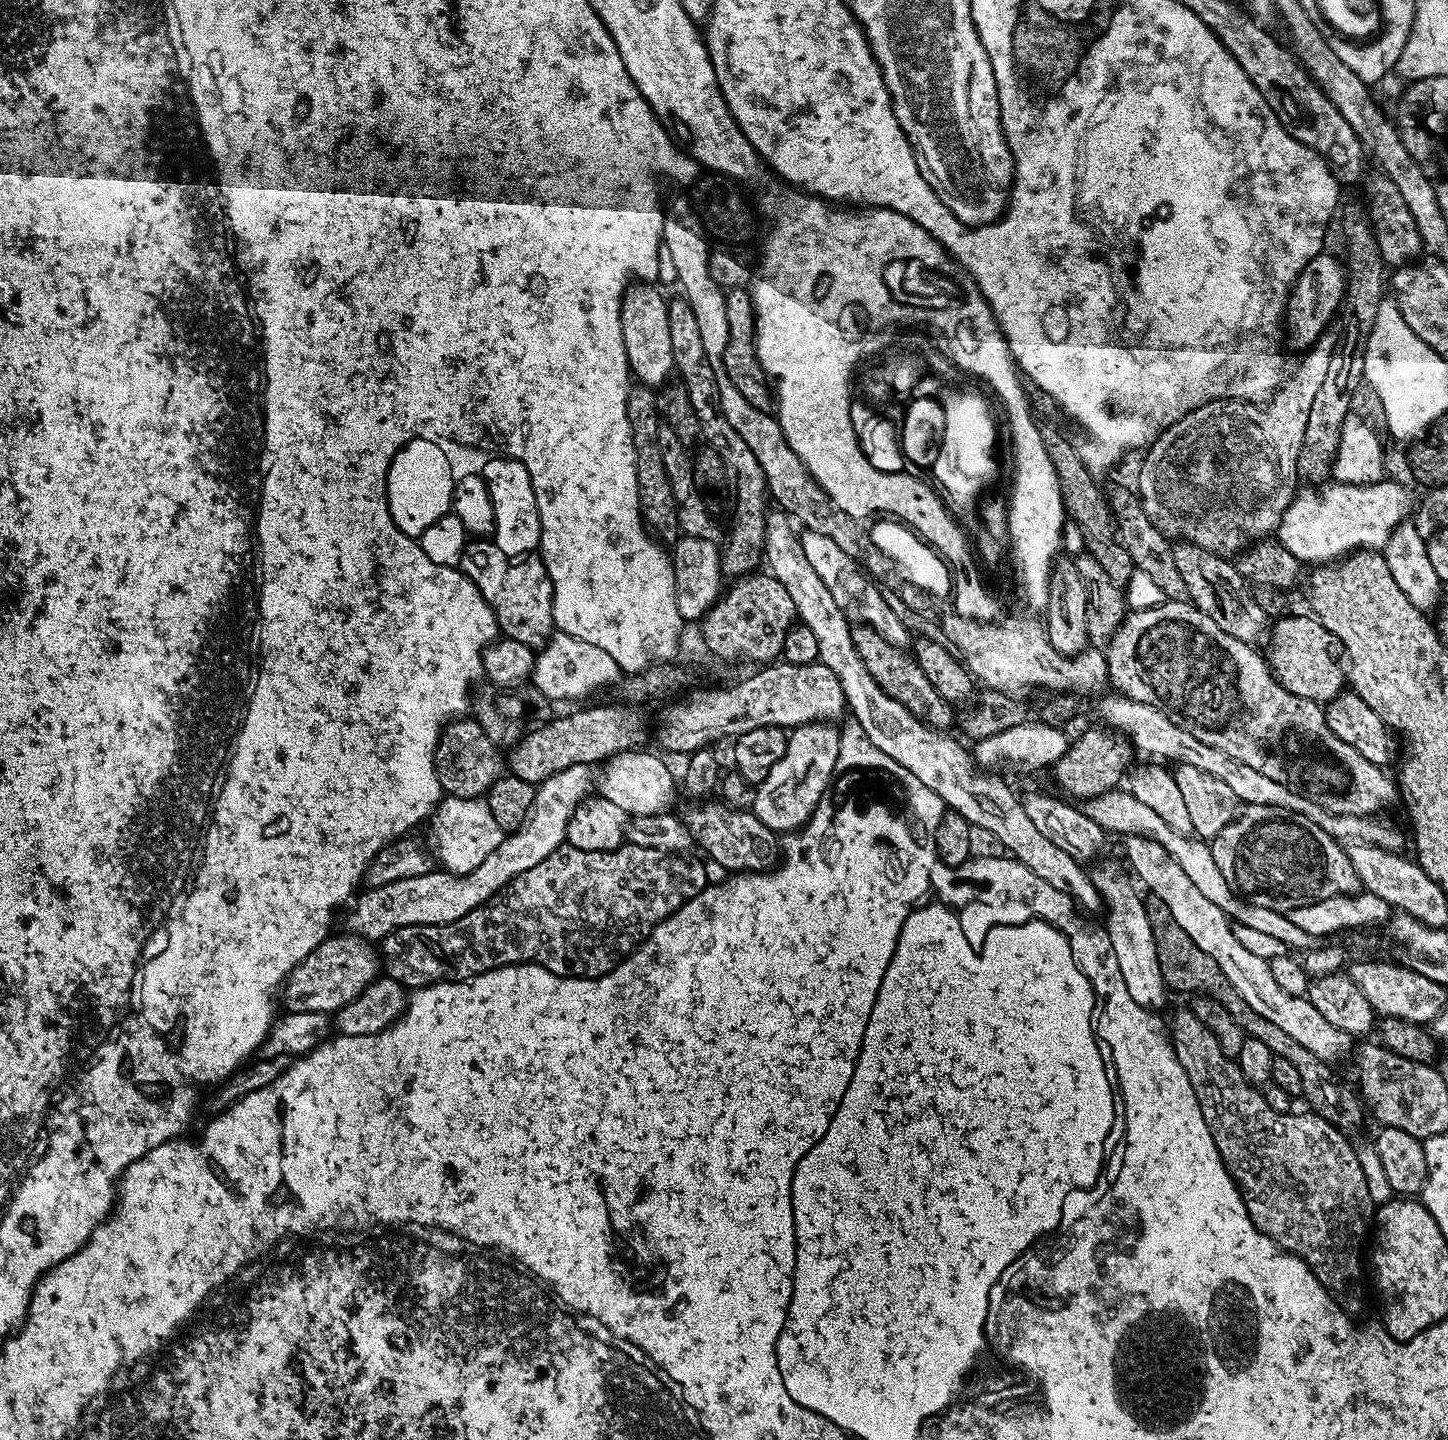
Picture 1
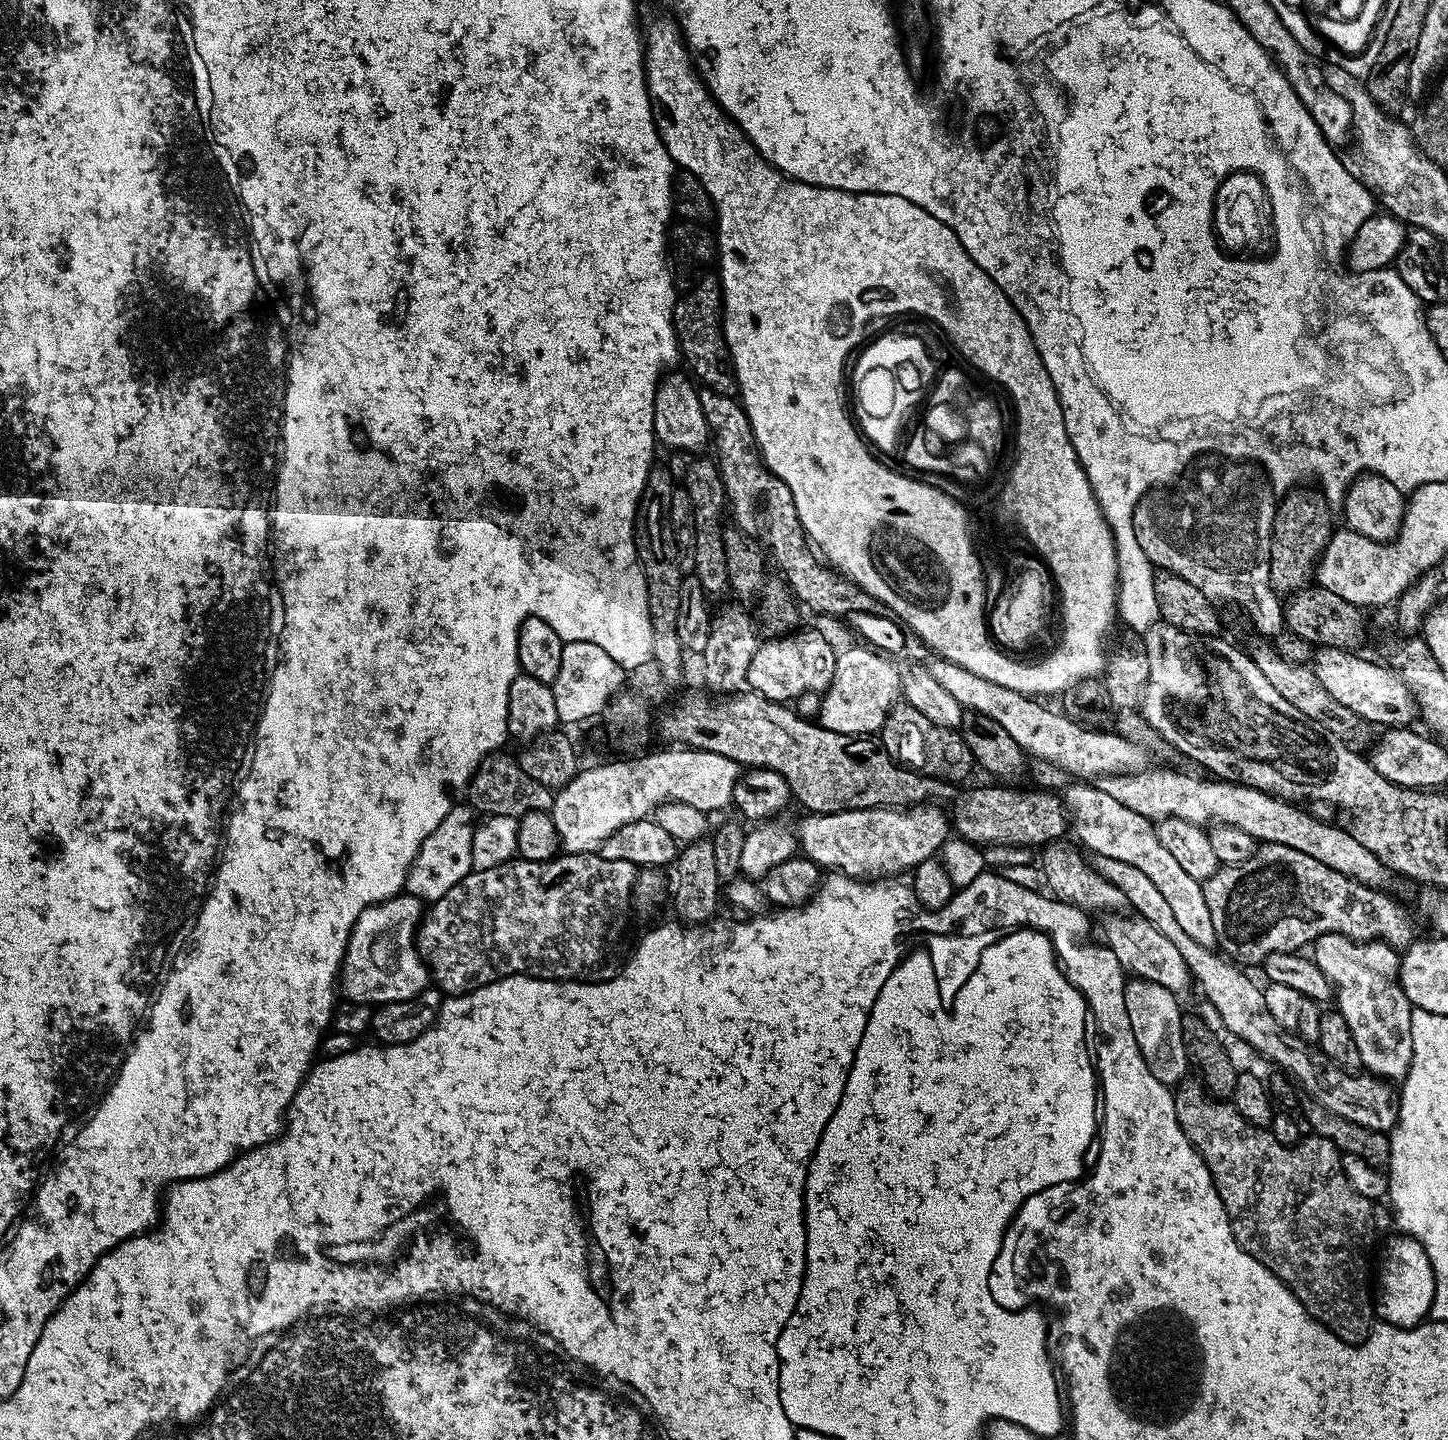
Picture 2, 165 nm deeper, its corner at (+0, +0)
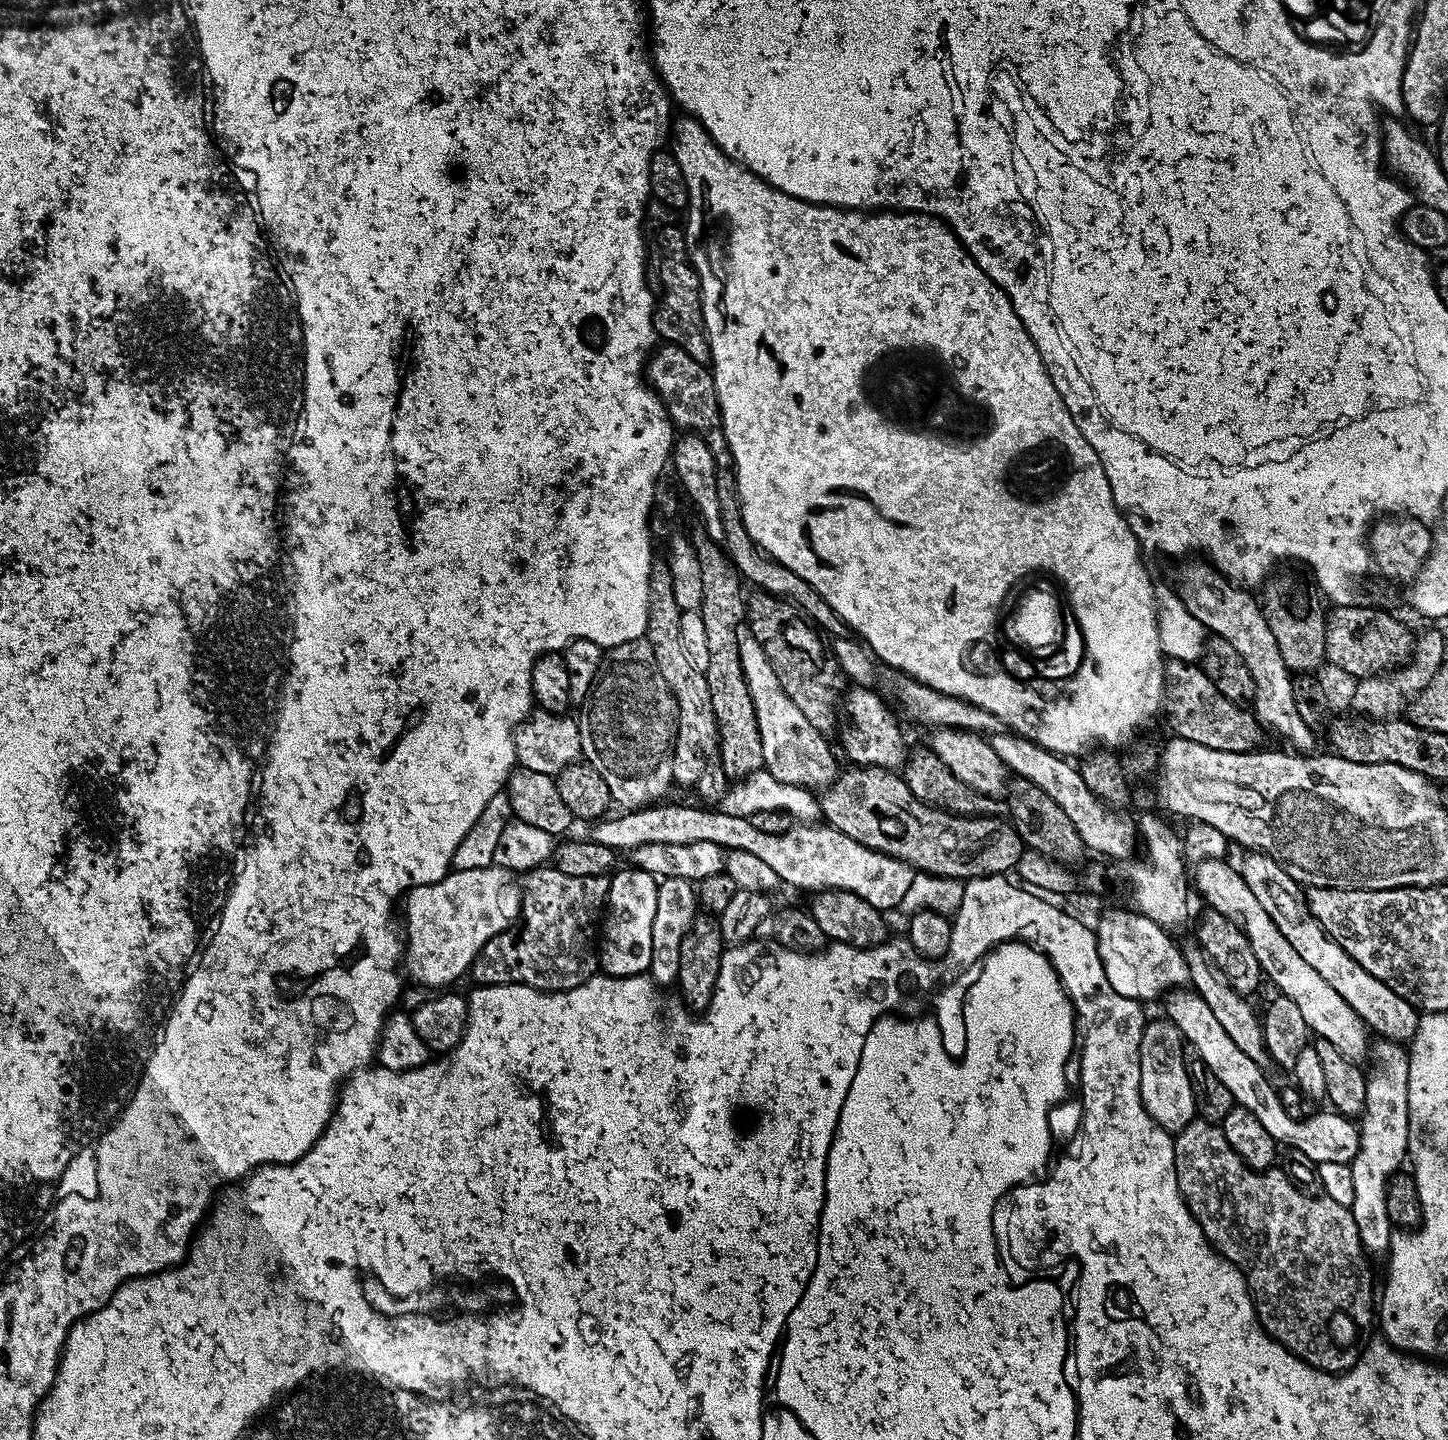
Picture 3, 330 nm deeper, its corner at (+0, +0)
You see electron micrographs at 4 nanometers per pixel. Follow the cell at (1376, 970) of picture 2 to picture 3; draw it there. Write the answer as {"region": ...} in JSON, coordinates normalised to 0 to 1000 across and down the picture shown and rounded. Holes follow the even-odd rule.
{"region":[[[951,722],[946,728],[946,737],[948,742],[945,741],[943,744],[943,765],[942,770],[939,772],[938,776],[938,783],[939,786],[939,798],[937,803],[932,808],[934,817],[935,818],[935,835],[934,835],[934,845],[935,849],[938,851],[938,860],[941,860],[941,865],[943,870],[948,869],[958,870],[963,851],[960,843],[957,843],[957,826],[959,826],[959,819],[963,814],[968,813],[969,807],[974,800],[974,792],[977,789],[974,771],[972,770],[972,731],[973,728],[969,724]]]}

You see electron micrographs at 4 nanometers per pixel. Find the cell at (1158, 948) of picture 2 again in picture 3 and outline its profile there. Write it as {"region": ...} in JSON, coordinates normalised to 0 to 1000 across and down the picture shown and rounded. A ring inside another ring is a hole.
{"region":[[[810,687],[806,690],[805,696],[805,706],[814,715],[821,727],[826,729],[825,733],[831,737],[832,742],[849,758],[852,765],[856,769],[866,774],[866,776],[868,776],[883,795],[898,799],[907,809],[913,807],[927,807],[932,809],[937,803],[939,798],[939,783],[932,776],[922,771],[910,772],[906,775],[905,774],[898,777],[890,775],[885,767],[883,758],[873,746],[874,742],[853,726],[836,703],[836,699],[825,688]]]}

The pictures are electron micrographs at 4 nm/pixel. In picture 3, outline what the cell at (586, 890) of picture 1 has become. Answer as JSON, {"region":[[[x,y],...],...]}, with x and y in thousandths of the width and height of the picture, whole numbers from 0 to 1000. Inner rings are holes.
{"region":[[[374,601],[368,603],[367,605],[361,606],[360,622],[359,624],[359,638],[353,646],[345,647],[341,651],[333,657],[333,660],[329,663],[329,667],[326,669],[325,678],[329,680],[329,684],[335,683],[363,683],[367,686],[370,686],[373,689],[390,689],[396,685],[402,685],[407,678],[413,675],[413,642],[416,639],[416,634],[418,633],[420,626],[420,608],[411,608],[410,610],[394,610],[394,607],[388,607],[383,601]]]}

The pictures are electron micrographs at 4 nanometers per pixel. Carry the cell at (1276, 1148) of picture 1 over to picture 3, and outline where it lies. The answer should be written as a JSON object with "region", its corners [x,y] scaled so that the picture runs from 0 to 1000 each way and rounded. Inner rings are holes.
{"region":[[[825,777],[816,786],[811,787],[809,795],[812,810],[812,826],[816,829],[819,838],[823,841],[823,845],[830,851],[834,863],[858,885],[862,897],[865,898],[865,905],[867,906],[867,913],[869,914],[870,920],[874,925],[910,951],[925,954],[934,950],[939,945],[941,937],[945,933],[945,924],[949,922],[949,897],[948,900],[948,886],[945,884],[945,873],[941,865],[941,860],[938,860],[938,851],[935,849],[934,840],[924,838],[924,835],[921,835],[918,831],[914,829],[906,831],[909,829],[898,826],[890,819],[890,815],[883,810],[879,810],[872,814],[867,814],[863,810],[860,810],[860,807],[858,807],[858,804],[852,801],[849,793],[847,793],[847,788],[842,780]]]}

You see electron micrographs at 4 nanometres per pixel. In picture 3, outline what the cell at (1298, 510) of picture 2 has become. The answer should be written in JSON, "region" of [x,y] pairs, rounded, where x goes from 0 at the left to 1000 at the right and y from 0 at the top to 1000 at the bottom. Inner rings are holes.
{"region":[[[879,399],[872,408],[872,422],[873,428],[883,446],[885,460],[893,468],[906,468],[915,460],[915,446],[916,424],[912,421],[912,415],[905,414],[903,408],[895,400]],[[912,416],[912,417],[911,417]]]}

